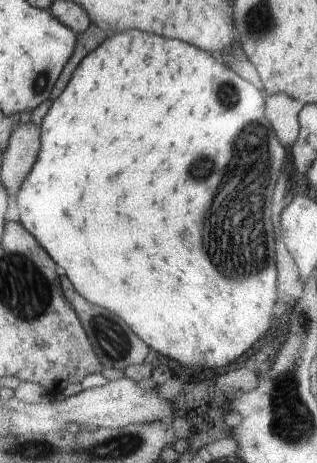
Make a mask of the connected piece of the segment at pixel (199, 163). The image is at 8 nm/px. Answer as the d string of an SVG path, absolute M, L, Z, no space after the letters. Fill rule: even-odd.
M130 29L118 35L112 35L110 39L106 38L96 49L93 49L88 55L81 59L78 67L73 71L70 81L66 84L64 91L52 102L52 106L48 109L41 125L41 148L36 163L32 166L28 177L22 183L21 188L16 196L16 203L19 209L20 223L38 240L38 243L48 252L48 255L55 261L59 270L65 273L69 280L73 283L76 291L80 293L85 300L94 305L106 308L116 315L120 315L128 327L132 329L137 336L148 347L152 347L154 351L161 353L164 357L169 357L182 363L182 365L207 365L208 367L217 368L224 367L226 363L234 361L240 357L244 357L244 353L264 337L266 331L272 325L272 307L277 299L277 261L274 257L274 227L272 227L272 219L270 219L270 209L272 209L272 193L274 193L274 185L280 177L280 171L284 167L284 159L286 159L288 150L280 143L277 138L275 129L270 120L265 116L265 94L253 83L240 77L225 62L218 62L210 52L201 50L195 45L189 43L180 43L176 39L166 39L158 37L158 35L148 35L144 31L138 29ZM220 191L218 197L218 209L214 209L214 199L216 193Z

